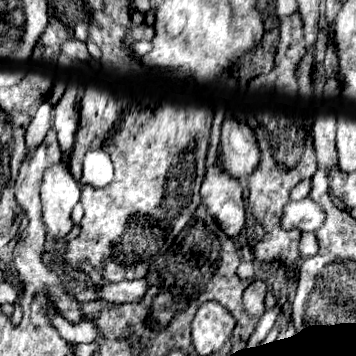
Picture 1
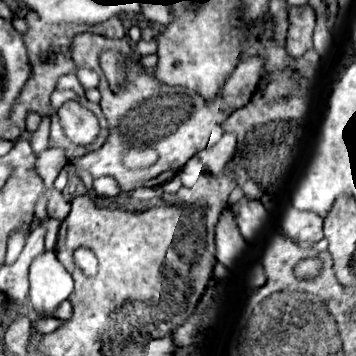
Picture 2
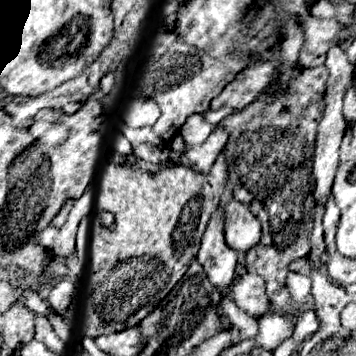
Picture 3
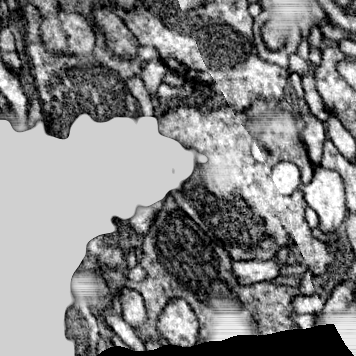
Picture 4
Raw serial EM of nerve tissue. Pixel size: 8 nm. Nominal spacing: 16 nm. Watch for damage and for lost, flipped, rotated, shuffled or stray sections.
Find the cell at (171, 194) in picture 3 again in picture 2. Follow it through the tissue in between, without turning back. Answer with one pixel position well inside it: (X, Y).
(147, 260)

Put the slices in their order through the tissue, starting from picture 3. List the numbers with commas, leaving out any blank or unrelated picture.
3, 2, 4, 1

